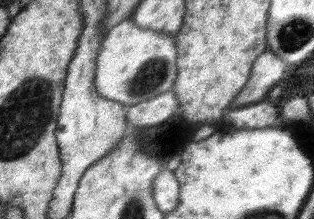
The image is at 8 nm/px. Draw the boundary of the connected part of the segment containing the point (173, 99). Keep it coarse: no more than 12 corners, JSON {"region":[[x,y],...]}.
{"region":[[170,90],[128,107],[129,126],[149,127],[179,108]]}

